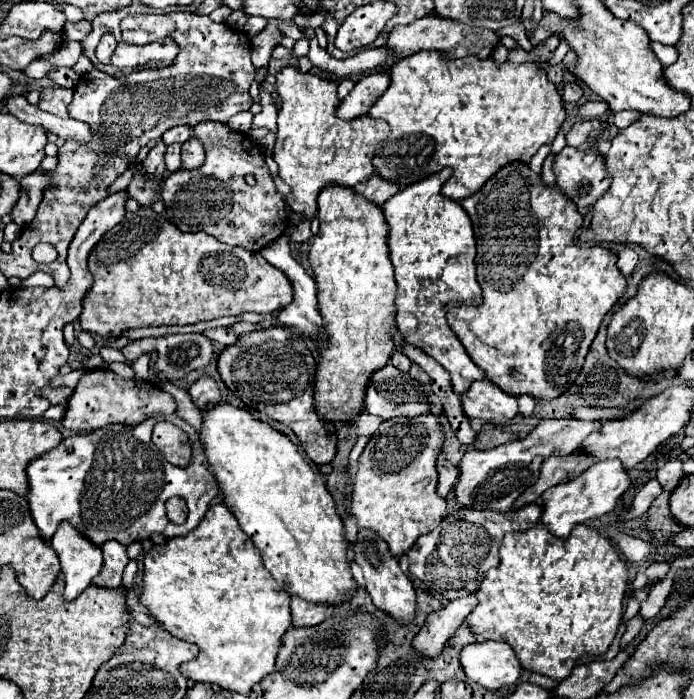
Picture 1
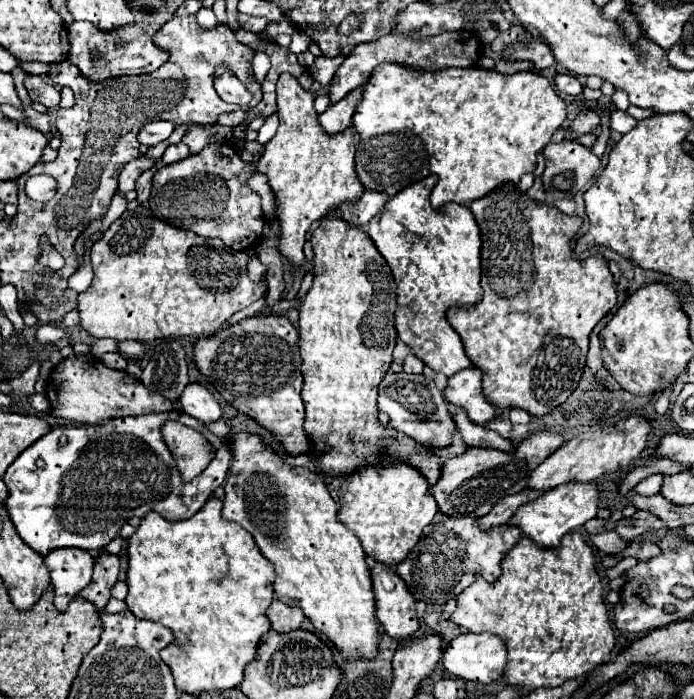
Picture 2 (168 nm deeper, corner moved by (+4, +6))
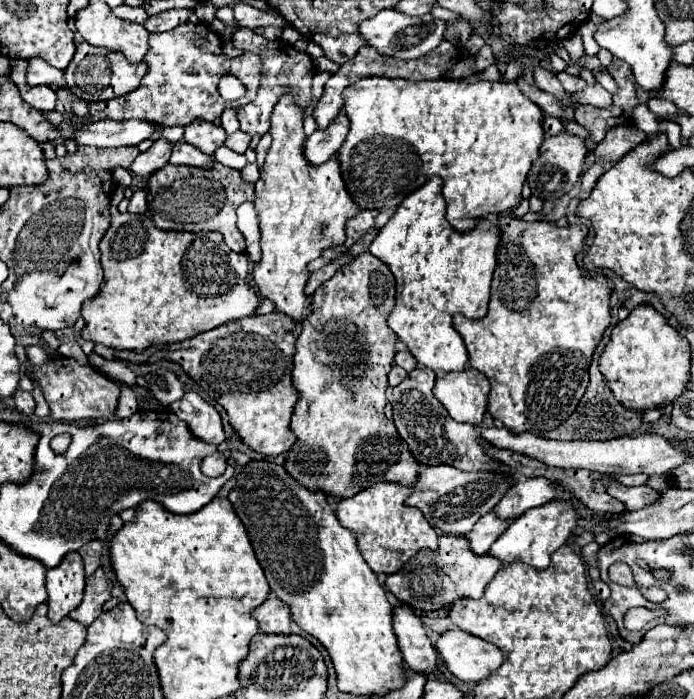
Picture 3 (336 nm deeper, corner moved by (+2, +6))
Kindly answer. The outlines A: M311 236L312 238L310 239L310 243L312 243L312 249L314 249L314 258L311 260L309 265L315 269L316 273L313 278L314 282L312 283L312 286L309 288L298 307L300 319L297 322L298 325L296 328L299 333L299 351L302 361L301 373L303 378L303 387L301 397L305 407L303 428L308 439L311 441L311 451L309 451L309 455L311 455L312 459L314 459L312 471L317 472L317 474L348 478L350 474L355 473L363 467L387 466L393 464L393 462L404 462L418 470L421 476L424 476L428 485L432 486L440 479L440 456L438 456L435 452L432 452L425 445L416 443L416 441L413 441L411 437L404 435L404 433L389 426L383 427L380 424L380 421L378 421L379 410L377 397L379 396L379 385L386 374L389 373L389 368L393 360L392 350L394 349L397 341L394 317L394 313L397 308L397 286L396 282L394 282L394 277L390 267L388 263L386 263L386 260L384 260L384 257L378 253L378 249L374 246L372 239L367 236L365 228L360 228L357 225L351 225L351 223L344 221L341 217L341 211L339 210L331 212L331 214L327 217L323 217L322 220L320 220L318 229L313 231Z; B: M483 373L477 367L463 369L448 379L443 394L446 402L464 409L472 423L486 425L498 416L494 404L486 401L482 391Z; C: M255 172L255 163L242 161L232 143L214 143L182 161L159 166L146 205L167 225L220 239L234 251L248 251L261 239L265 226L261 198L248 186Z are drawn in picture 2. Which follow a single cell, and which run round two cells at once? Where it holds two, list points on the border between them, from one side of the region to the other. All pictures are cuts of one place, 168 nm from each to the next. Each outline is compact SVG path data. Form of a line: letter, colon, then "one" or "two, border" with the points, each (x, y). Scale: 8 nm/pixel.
A: one
B: one
C: one

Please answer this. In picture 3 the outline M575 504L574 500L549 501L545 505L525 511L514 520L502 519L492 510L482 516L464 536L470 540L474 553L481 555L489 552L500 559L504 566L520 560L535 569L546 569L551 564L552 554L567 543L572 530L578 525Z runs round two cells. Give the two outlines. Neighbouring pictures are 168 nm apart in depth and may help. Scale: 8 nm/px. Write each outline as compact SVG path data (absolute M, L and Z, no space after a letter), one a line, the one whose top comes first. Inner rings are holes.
M554 500L525 511L520 517L511 520L510 526L494 541L489 553L500 559L504 566L520 560L535 569L548 568L551 564L552 554L567 543L572 530L576 529L578 525L575 504L574 500Z
M492 510L482 516L464 536L470 540L474 553L481 555L489 552L494 541L510 526L510 523L511 519L502 519L498 517L495 510Z

